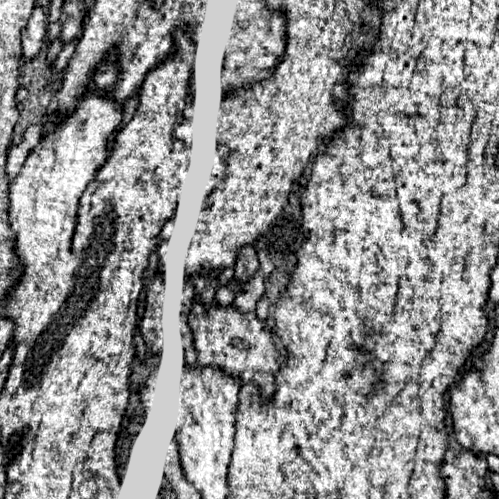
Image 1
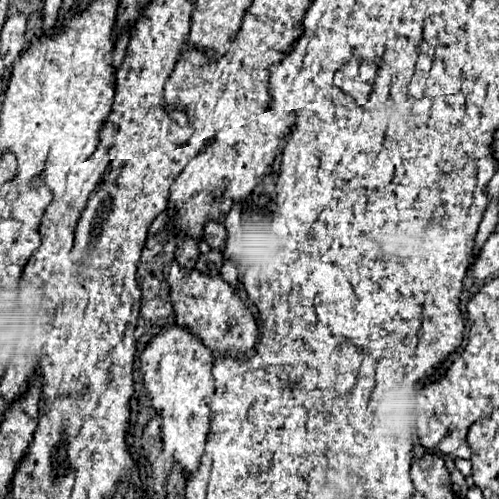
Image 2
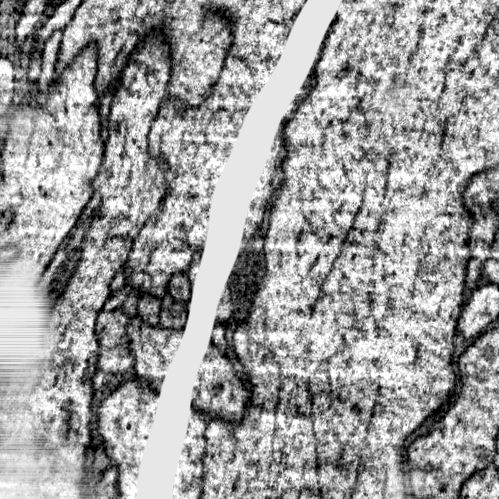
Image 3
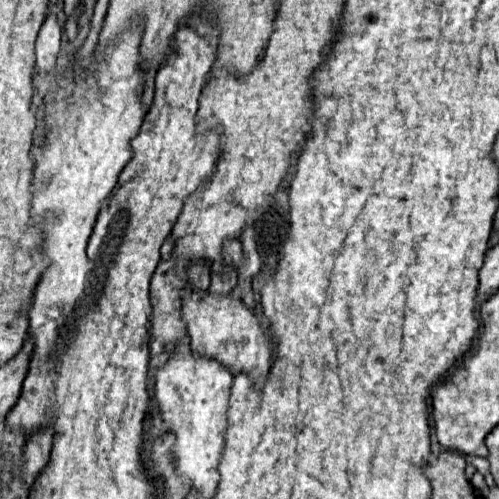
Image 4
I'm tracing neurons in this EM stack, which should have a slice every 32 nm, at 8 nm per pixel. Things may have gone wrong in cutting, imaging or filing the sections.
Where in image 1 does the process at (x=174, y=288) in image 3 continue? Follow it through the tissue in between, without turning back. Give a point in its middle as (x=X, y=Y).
(x=248, y=265)

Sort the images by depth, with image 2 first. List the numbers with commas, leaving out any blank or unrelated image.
2, 3, 4, 1

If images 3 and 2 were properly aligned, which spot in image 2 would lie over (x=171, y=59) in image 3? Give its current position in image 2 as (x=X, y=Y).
(x=189, y=15)

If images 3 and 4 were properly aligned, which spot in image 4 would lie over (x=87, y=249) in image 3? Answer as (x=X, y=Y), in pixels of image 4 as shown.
(x=133, y=210)

